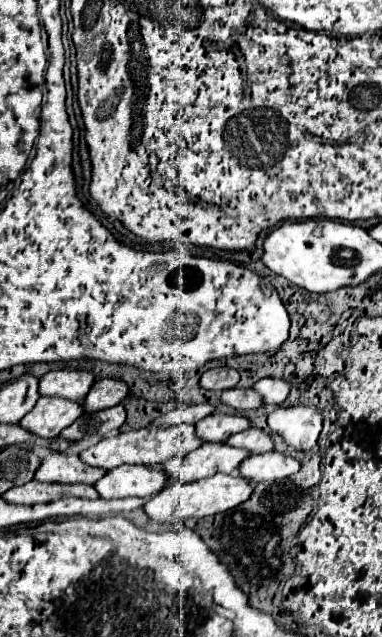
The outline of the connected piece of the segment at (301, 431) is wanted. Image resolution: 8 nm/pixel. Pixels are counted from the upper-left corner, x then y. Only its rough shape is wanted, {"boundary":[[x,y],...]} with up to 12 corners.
{"boundary":[[282,407],[268,427],[298,451],[310,451],[322,431],[314,407]]}

